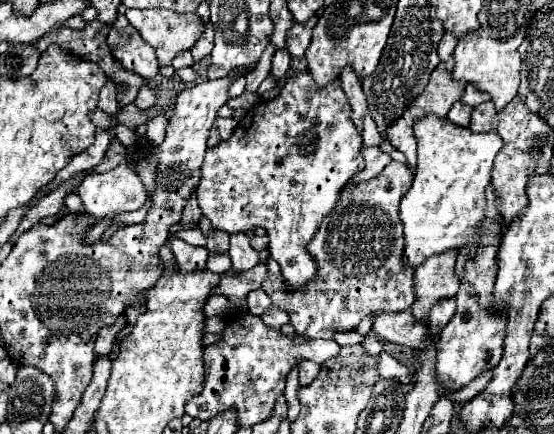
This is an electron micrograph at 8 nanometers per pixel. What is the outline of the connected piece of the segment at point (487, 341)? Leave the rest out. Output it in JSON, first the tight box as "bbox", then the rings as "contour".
{"bbox":[437,286,505,390],"contour":[[[461,286],[457,296],[457,312],[437,338],[437,380],[445,390],[461,390],[483,372],[491,370],[501,358],[501,344],[505,336],[505,318],[493,316],[493,304],[481,310],[469,286]]]}

